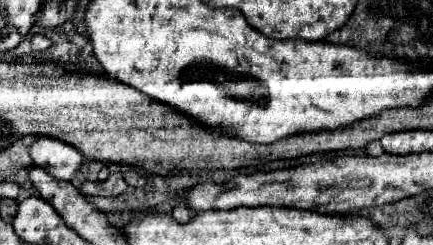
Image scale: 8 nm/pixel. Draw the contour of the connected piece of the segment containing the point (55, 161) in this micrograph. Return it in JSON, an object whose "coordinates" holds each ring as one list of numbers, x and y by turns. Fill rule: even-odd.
{"coordinates":[[41,137,31,145,31,157,55,179,73,179,83,165,83,155,69,143,53,137]]}

